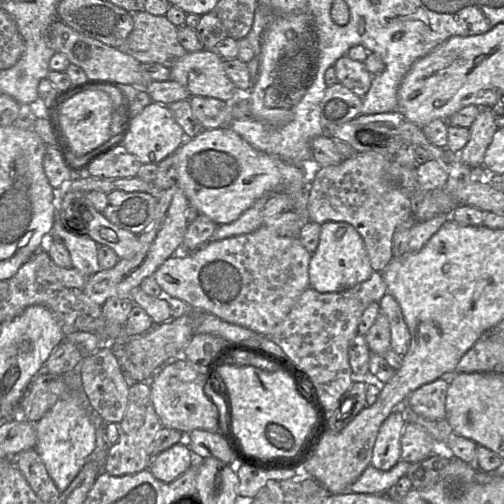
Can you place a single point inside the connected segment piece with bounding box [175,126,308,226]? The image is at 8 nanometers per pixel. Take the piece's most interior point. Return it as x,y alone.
222,175

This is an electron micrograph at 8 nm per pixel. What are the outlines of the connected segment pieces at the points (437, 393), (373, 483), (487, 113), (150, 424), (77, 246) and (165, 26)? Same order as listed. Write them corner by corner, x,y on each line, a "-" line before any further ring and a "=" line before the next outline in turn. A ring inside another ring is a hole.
441,377
414,390
406,400
418,415
429,420
446,419
446,395
450,378
=
400,460
388,471
382,471
369,465
350,485
350,491
367,494
391,493
399,479
407,474
410,465
409,462
=
479,107
479,113
469,127
469,140
458,154
462,165
471,168
482,168
485,152
498,129
490,107
=
149,382
131,383
126,412
119,424
118,439
108,449
103,471
112,476
123,476
147,469
153,459
151,445
162,427
153,407
=
56,219
48,240
61,242
69,251
72,267
85,276
92,276
101,270
98,260
98,243
88,235
69,232
=
140,10
132,13
133,29
118,49
140,63
155,62
170,68
187,51
178,41
178,27
165,15

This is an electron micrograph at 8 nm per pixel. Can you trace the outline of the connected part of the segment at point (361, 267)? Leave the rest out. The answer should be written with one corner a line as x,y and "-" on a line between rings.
327,221
320,225
319,243
309,264
310,287
320,293
339,292
367,280
374,270
357,230
346,222

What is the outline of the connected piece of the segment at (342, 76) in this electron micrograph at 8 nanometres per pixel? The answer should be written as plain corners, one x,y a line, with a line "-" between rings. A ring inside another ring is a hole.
346,55
333,65
338,82
359,97
363,97
370,88
373,75
368,72
363,62
351,60

